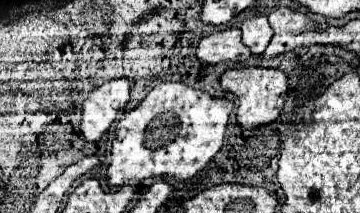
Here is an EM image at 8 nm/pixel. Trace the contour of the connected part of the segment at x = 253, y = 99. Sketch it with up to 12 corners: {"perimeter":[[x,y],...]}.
{"perimeter":[[228,68],[220,84],[238,96],[244,128],[274,122],[288,76],[280,68]]}

